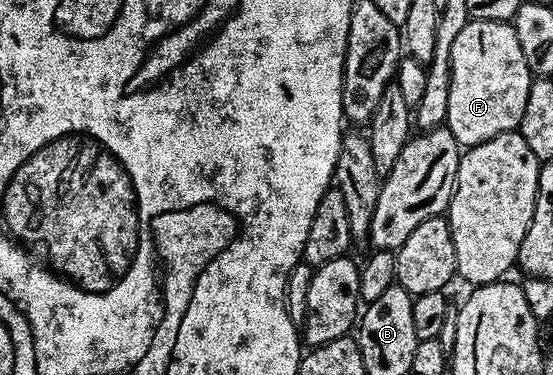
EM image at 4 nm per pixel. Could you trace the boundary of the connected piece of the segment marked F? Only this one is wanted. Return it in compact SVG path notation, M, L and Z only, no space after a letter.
M469 19L454 41L446 126L465 149L473 148L475 144L486 142L503 132L517 131L522 114L526 114L526 98L530 98L533 79L532 71L526 66L526 54L522 54L522 46L518 46L518 34L511 22Z

